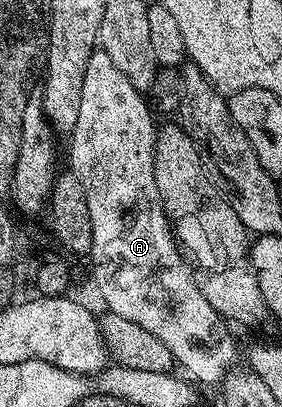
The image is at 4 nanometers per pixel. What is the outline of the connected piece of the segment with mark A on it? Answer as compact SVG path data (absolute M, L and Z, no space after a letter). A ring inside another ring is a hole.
M102 50L92 52L87 65L85 66L85 74L83 75L83 85L81 86L81 106L77 110L77 126L69 133L71 140L71 164L70 171L77 174L77 178L81 178L81 182L85 186L85 194L89 202L89 218L93 222L93 238L91 239L91 250L89 259L95 263L95 280L99 283L99 292L103 295L103 300L107 303L106 311L113 316L121 318L129 318L129 322L137 322L137 326L141 326L144 330L149 330L149 334L161 338L161 342L165 342L165 346L169 346L172 357L180 364L188 368L191 372L196 372L201 379L207 384L222 385L224 378L229 371L227 360L231 360L235 356L235 340L231 337L231 332L226 328L228 325L219 313L215 312L209 302L202 296L196 277L187 270L183 265L183 260L179 257L179 248L175 245L176 233L173 231L166 212L159 202L159 191L157 190L157 182L153 174L153 166L155 165L155 133L156 125L151 125L152 109L149 107L149 100L140 89L133 86L133 82L125 75L125 73L112 62L111 56Z

